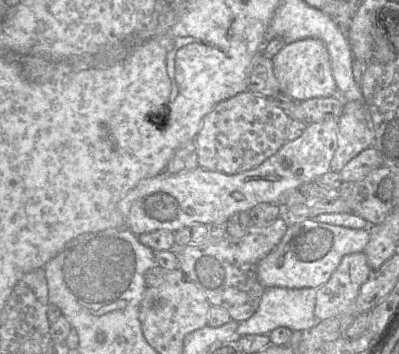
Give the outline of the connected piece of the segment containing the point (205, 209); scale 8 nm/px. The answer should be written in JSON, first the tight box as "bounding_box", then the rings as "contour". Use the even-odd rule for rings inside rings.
{"bounding_box":[120,119,338,237],"contour":[[[338,119],[307,124],[298,138],[286,141],[259,166],[242,173],[228,175],[198,166],[175,175],[163,171],[145,179],[120,202],[120,210],[126,217],[126,228],[137,237],[157,230],[174,233],[191,224],[226,222],[235,213],[249,211],[259,203],[277,203],[283,192],[313,182],[330,170],[337,148],[338,129]]]}

